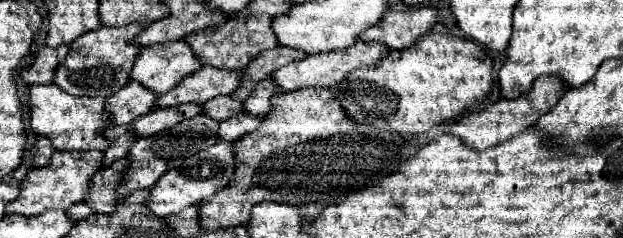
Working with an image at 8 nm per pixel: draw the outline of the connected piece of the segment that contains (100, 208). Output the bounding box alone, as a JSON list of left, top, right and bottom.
[82,158,126,214]

